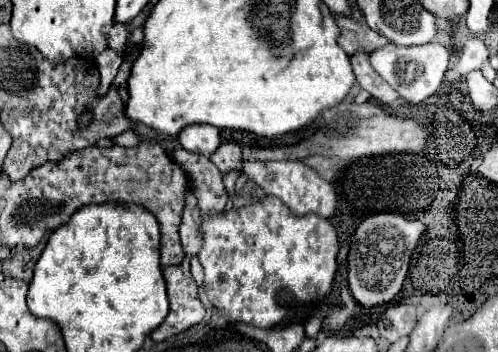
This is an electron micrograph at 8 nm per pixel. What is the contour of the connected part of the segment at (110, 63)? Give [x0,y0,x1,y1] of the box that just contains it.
[96,49,122,95]

